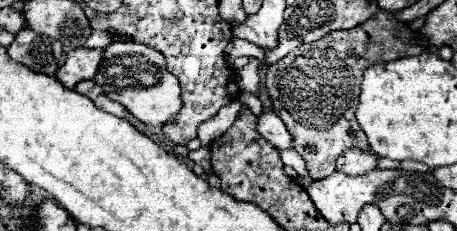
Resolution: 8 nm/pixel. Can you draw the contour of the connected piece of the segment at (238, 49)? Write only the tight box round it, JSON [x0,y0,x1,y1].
[226,38,264,65]

